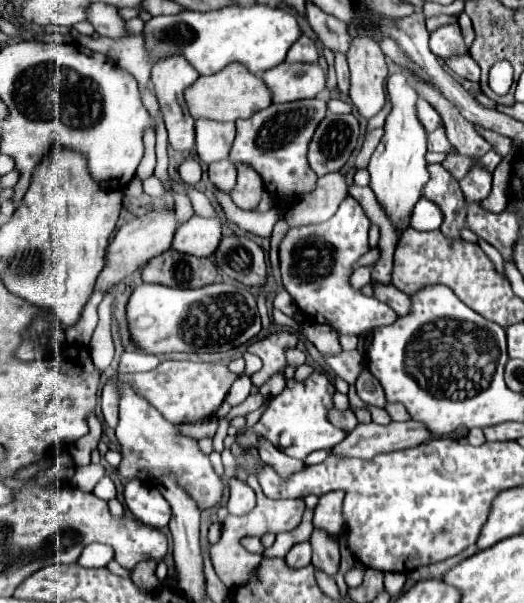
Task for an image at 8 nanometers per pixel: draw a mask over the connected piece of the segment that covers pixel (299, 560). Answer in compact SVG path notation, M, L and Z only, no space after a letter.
M310 541L296 543L296 545L288 551L288 555L286 555L288 565L294 567L294 569L306 567L306 565L310 563L310 559L312 559L312 545L310 545Z

